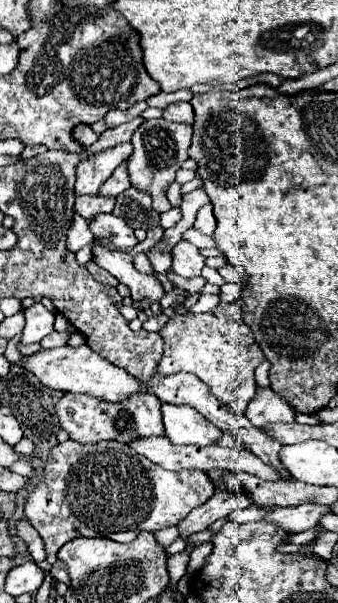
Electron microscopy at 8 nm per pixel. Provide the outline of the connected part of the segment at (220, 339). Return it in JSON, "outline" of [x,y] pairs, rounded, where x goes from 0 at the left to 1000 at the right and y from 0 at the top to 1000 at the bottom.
{"outline":[[[651,502],[615,519],[544,519],[515,522],[491,542],[473,549],[485,559],[485,589],[462,605],[473,622],[515,619],[574,619],[604,635],[615,635],[633,658],[657,668],[686,668],[698,662],[746,665],[757,655],[751,615],[775,602],[781,585],[757,569],[740,542],[710,526],[698,502]]]}

